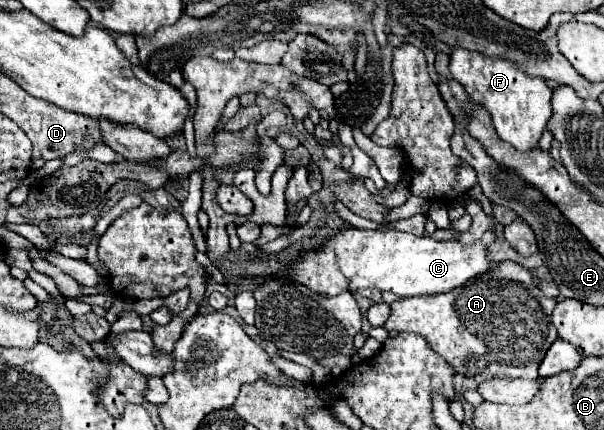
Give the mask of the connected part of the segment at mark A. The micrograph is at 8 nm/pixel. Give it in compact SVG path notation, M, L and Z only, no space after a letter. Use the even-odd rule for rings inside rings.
M504 261L494 273L470 279L466 285L442 293L438 297L408 297L390 305L390 315L384 323L386 331L412 331L426 339L426 343L440 353L456 373L472 377L476 383L486 379L538 379L538 365L546 349L554 343L556 327L552 325L552 309L556 299L544 297L534 285L534 277L518 263Z

